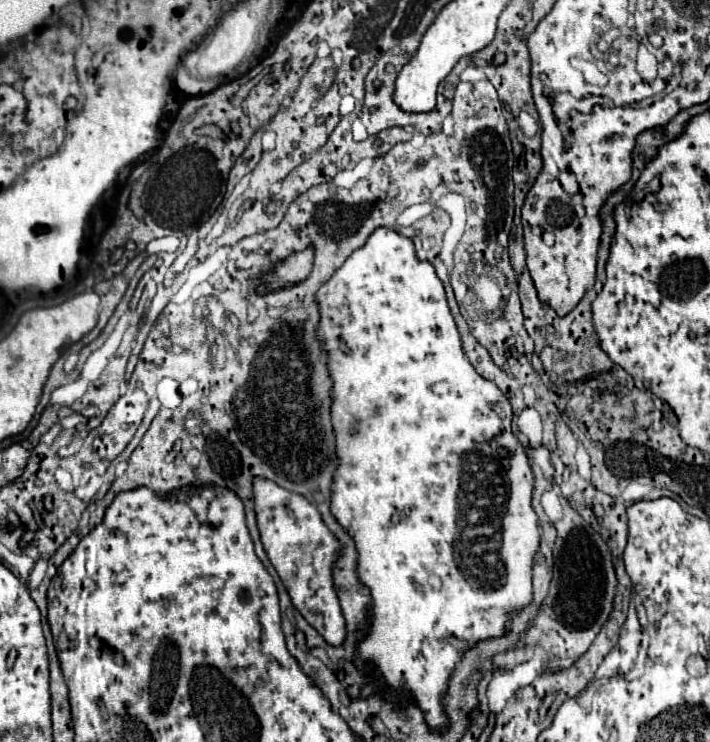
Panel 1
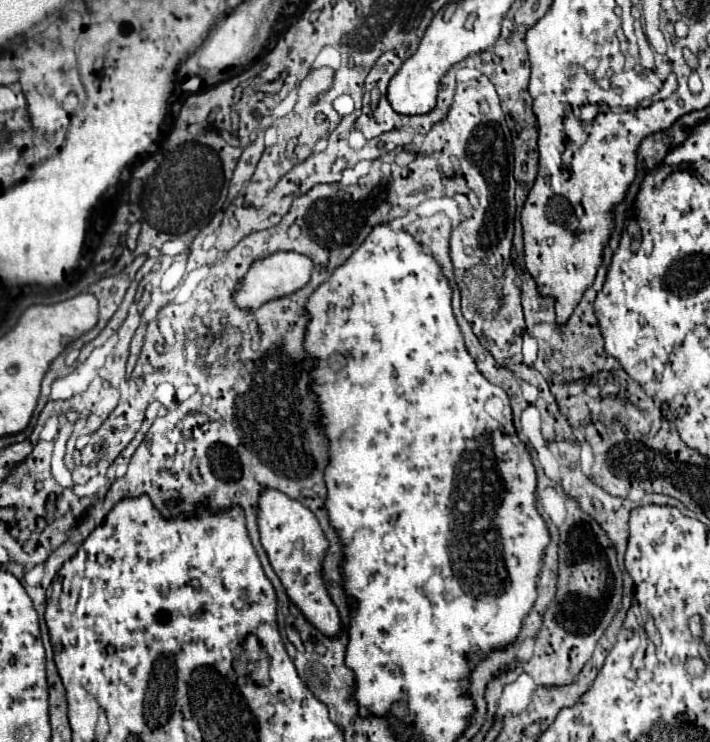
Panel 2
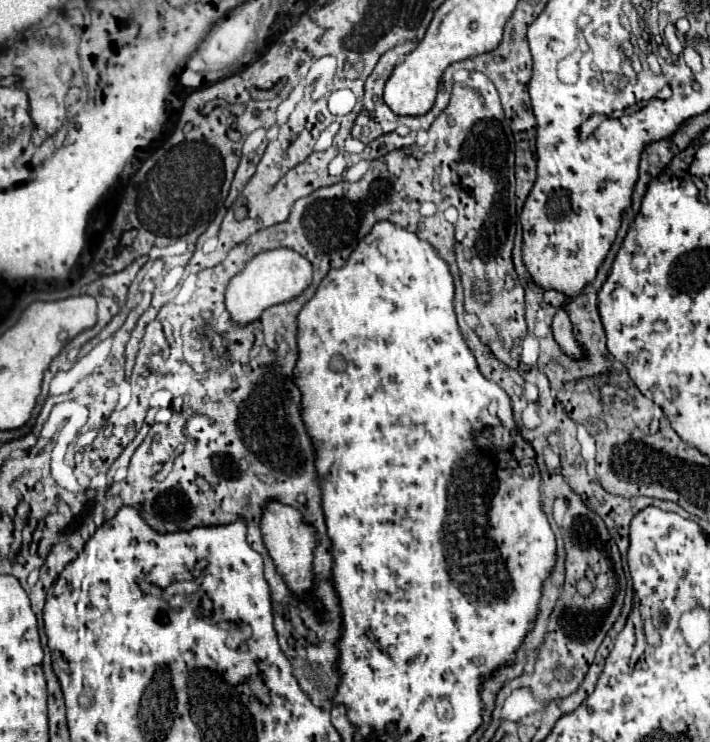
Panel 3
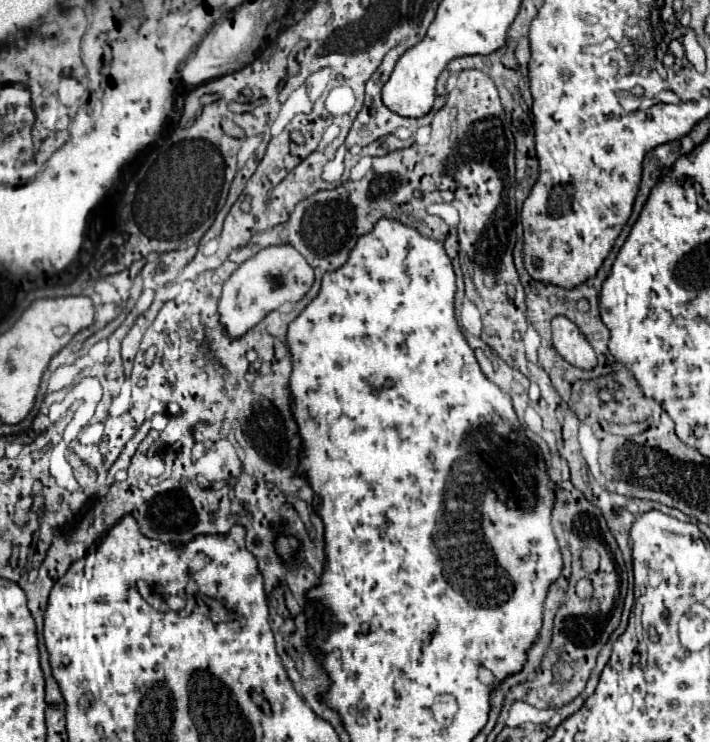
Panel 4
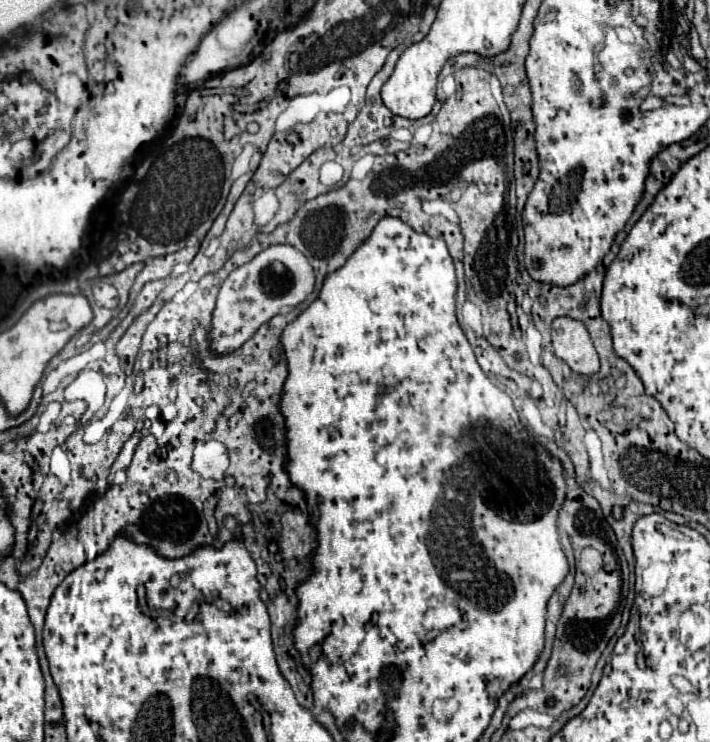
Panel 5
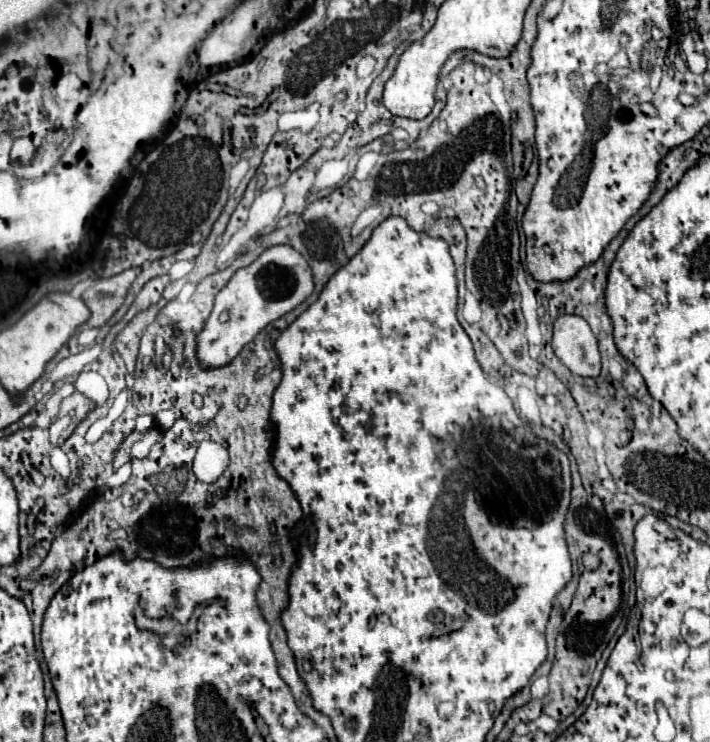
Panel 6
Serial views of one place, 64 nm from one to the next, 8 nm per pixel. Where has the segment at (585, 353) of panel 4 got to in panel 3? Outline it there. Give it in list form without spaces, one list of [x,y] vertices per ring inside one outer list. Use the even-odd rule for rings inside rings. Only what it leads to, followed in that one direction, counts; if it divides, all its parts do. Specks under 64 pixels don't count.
[[[558,310],[556,312],[554,322],[552,322],[552,332],[554,332],[556,342],[560,344],[560,348],[568,356],[582,358],[582,348],[580,348],[580,344],[576,342],[574,334],[572,334],[572,324],[570,324],[570,318],[568,318],[568,312],[566,310]]]

